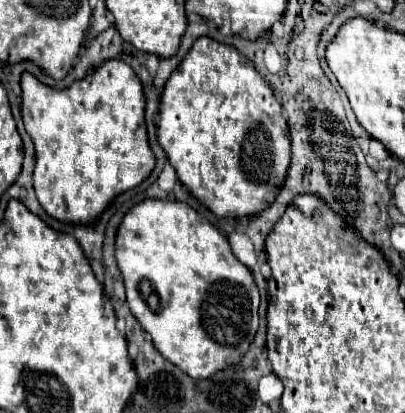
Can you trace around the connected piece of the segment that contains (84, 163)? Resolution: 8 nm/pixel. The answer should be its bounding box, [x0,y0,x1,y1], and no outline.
[21,62,155,224]

